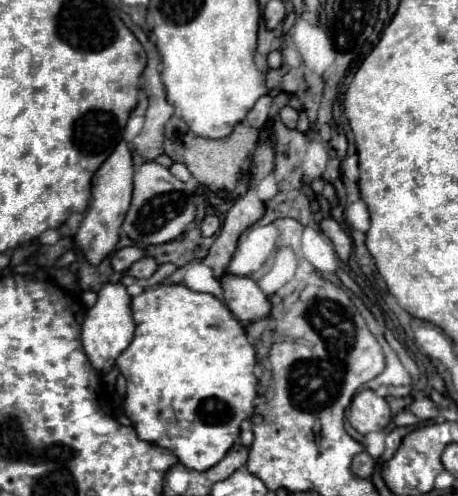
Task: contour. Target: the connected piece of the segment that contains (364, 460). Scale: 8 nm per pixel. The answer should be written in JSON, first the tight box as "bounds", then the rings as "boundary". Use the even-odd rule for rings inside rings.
{"bounds":[352,450,376,478],"boundary":[[[364,450],[364,452],[360,452],[360,454],[354,456],[352,472],[354,472],[356,476],[360,476],[360,478],[370,478],[374,466],[376,466],[376,458],[372,458],[372,456]]]}

